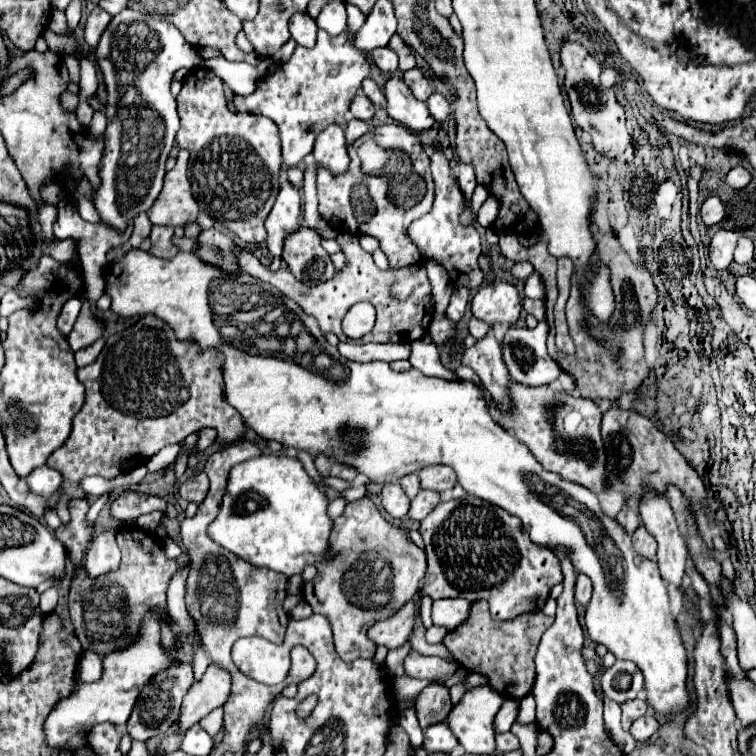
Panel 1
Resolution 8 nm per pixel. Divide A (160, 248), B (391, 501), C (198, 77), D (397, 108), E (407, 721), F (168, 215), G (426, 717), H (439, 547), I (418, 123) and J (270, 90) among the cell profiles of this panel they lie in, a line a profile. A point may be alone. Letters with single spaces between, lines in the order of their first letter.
A
B
C
D I
E
F
G
H
J

